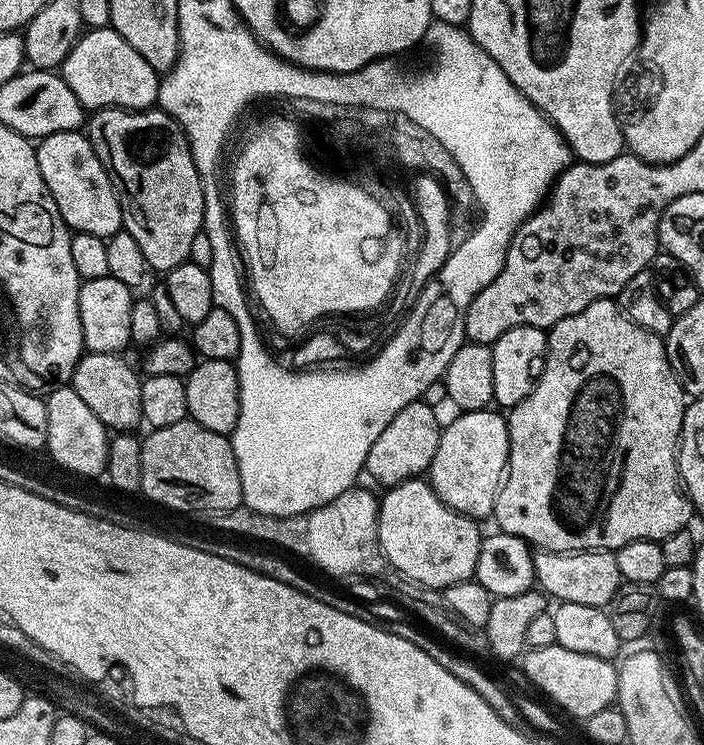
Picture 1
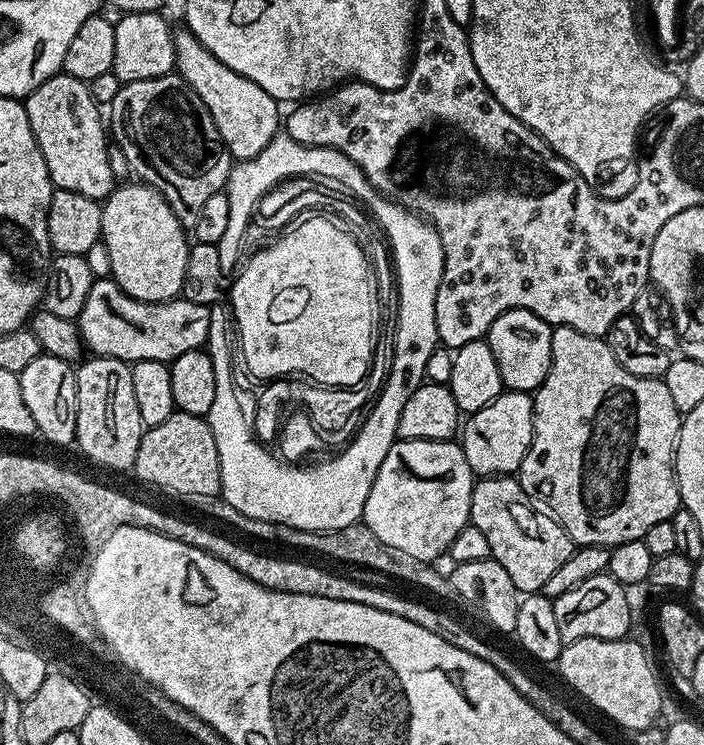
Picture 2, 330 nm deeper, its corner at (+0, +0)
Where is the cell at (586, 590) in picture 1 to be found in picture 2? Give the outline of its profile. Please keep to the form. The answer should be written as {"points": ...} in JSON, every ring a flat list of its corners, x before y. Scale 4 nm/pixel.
{"points":[[511,475,485,476,472,486,470,498,471,524,490,542,491,559,496,560,510,574,514,586,521,594,539,593,558,566,570,558,574,551,571,538,558,522,542,514,529,502,519,479]]}

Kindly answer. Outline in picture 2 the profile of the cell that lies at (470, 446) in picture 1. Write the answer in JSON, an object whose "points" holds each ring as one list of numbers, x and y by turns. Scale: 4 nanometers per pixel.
{"points":[[503,391,494,402,482,410,471,413,463,421,462,447,470,470,477,477,506,476,519,473,520,463,528,453,532,441,532,401,533,397,526,392]]}

